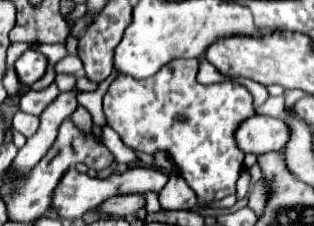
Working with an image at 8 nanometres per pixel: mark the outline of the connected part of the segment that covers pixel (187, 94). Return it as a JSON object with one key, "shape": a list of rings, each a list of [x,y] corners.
{"shape":[[[196,57],[196,59],[176,59],[176,61],[172,61],[172,63],[166,65],[166,71],[158,71],[158,73],[152,75],[150,79],[134,79],[134,77],[128,77],[128,75],[120,75],[120,77],[110,85],[110,89],[108,89],[106,95],[104,95],[104,115],[106,115],[106,119],[108,119],[108,125],[120,135],[120,139],[122,139],[128,147],[132,147],[132,149],[136,149],[136,151],[150,153],[150,155],[154,155],[154,153],[158,153],[158,151],[170,153],[172,161],[176,163],[178,175],[180,175],[180,177],[190,185],[190,189],[196,193],[198,203],[204,205],[204,203],[208,203],[208,201],[212,201],[212,199],[224,199],[224,197],[232,195],[232,193],[236,191],[236,181],[238,181],[238,175],[240,175],[242,163],[244,163],[244,151],[238,147],[234,133],[238,131],[240,123],[244,123],[246,119],[250,119],[250,117],[254,115],[254,109],[252,109],[252,95],[250,95],[242,85],[238,85],[238,83],[218,83],[218,85],[202,85],[202,83],[198,83],[196,75],[198,75],[198,69],[200,69],[200,61],[202,61],[202,57],[200,57],[200,59],[198,59],[198,57]]]}

